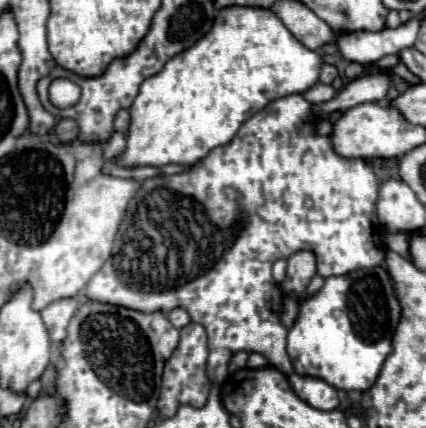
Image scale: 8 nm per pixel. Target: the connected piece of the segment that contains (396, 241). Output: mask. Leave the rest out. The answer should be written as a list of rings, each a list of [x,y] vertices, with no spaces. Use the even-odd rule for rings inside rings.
[[[387,233],[385,243],[391,251],[409,259],[409,233]]]

